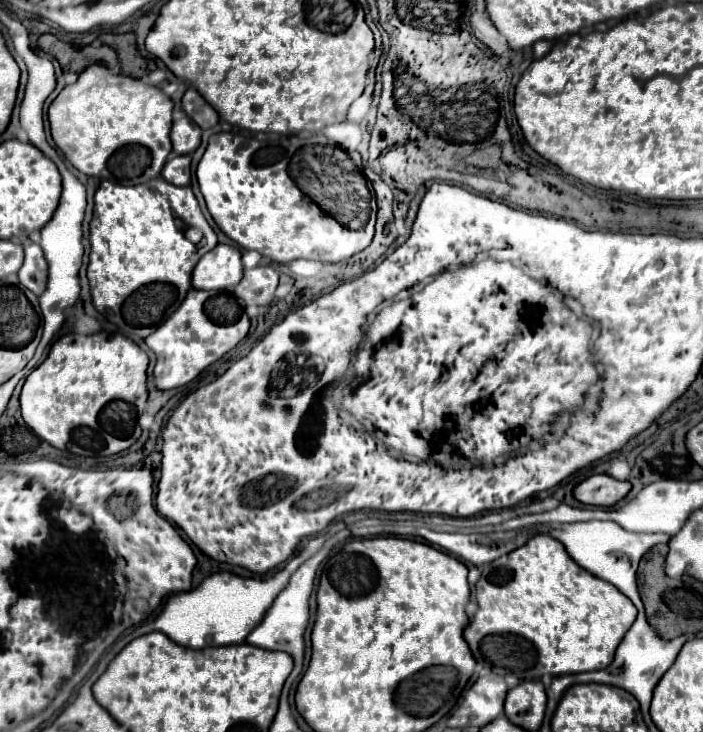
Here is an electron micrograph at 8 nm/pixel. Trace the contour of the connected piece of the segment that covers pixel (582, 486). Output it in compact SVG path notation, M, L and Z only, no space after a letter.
M593 475L579 483L573 491L575 499L587 505L599 505L599 507L611 507L619 503L627 493L631 491L629 481L617 481L609 475Z

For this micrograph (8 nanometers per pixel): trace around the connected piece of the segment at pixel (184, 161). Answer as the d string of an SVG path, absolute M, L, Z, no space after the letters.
M181 155L181 157L171 157L165 167L163 167L163 179L173 183L173 185L189 185L191 181L191 171L189 171L189 165L191 165L191 155Z

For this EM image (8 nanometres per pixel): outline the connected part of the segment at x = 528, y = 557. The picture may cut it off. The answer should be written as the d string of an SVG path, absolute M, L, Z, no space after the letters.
M543 533L531 537L521 549L489 563L475 585L475 595L479 609L463 633L473 657L495 671L511 671L521 679L541 679L545 673L557 677L605 669L637 617L629 597L611 583L581 569L557 539Z

